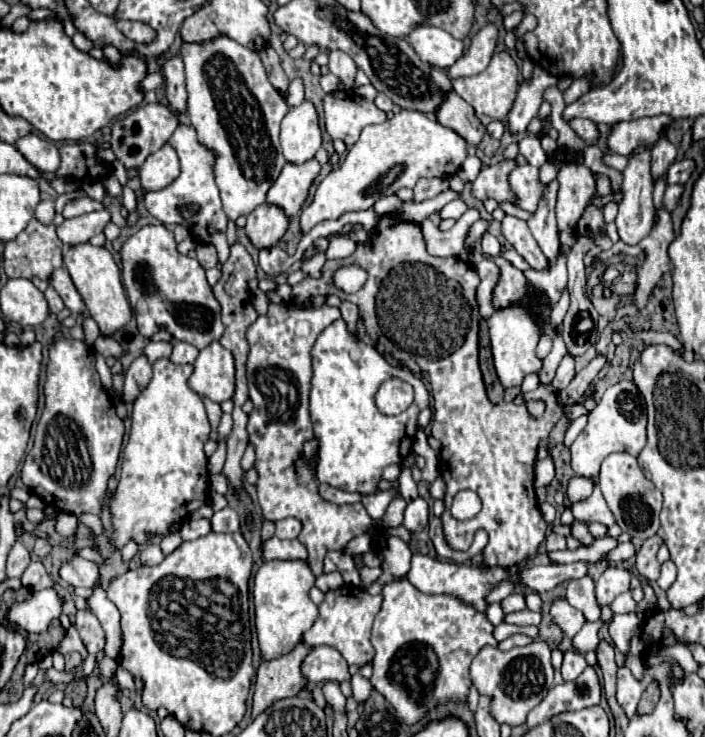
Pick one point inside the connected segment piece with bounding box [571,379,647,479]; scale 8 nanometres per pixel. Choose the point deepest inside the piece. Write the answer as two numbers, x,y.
618,422

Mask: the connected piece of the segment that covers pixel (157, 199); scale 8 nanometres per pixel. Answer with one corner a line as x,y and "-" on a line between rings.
179,125
177,131
171,135
169,143
177,149
179,161
181,161
181,173
171,183
171,187
159,189
159,191
147,191
145,193
145,209
163,225
183,225
187,227
201,243
213,243
219,253
219,263
223,265
229,255
229,243
225,239
225,227
227,227
227,215
223,215
223,207
219,203
219,187
215,183
211,163
215,157
211,151
207,151
203,145
199,145
195,129
187,125

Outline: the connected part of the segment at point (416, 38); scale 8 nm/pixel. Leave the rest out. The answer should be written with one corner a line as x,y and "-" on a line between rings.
419,25
407,37
423,63
447,69
463,55
463,41
451,37
447,31
431,25

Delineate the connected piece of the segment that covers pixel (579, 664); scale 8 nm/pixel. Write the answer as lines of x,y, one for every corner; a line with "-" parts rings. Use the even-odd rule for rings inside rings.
565,651
563,653
563,665
561,665
561,675
563,679
575,679
579,675
579,671
583,671
583,667
587,667
585,657
579,651

